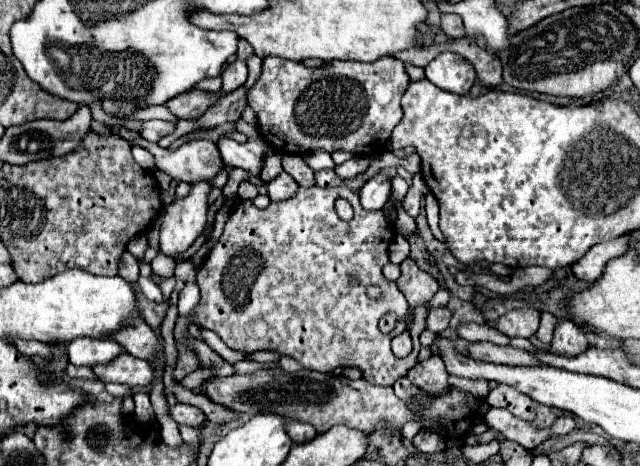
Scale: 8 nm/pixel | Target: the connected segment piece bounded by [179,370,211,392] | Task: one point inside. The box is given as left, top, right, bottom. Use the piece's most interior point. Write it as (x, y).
(192, 382)

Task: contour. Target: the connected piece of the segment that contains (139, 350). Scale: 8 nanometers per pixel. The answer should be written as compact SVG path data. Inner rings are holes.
M137 318L131 328L123 328L113 336L125 352L129 352L135 358L145 358L145 360L155 360L159 354L159 336L145 324L143 318Z

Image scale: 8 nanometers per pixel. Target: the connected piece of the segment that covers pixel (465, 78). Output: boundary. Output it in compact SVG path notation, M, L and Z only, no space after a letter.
M441 52L425 66L425 78L441 90L467 94L473 88L477 76L473 66L463 56L455 52Z

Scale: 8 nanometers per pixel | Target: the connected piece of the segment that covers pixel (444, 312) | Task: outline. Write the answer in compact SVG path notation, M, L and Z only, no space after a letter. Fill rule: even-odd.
M437 306L437 308L429 308L427 312L427 330L441 334L451 322L451 310L445 306Z

